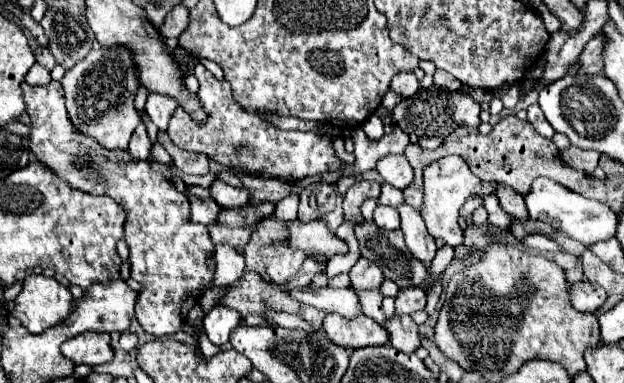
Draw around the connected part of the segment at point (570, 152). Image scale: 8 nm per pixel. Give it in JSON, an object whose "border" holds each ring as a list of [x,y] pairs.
{"border":[[[569,146],[565,150],[559,150],[559,160],[563,164],[567,164],[573,170],[581,170],[587,174],[593,174],[593,170],[597,168],[597,160],[599,160],[599,152],[595,150],[581,150],[575,146]]]}

